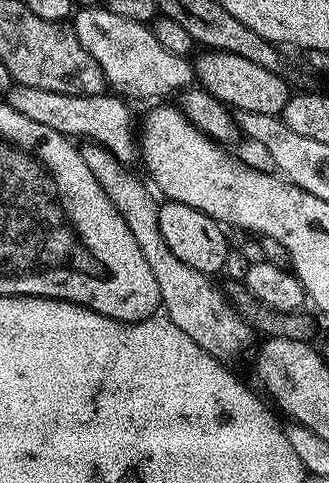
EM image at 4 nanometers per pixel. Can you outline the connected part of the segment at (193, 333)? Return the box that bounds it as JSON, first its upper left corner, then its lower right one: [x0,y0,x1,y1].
[82,144,253,360]

